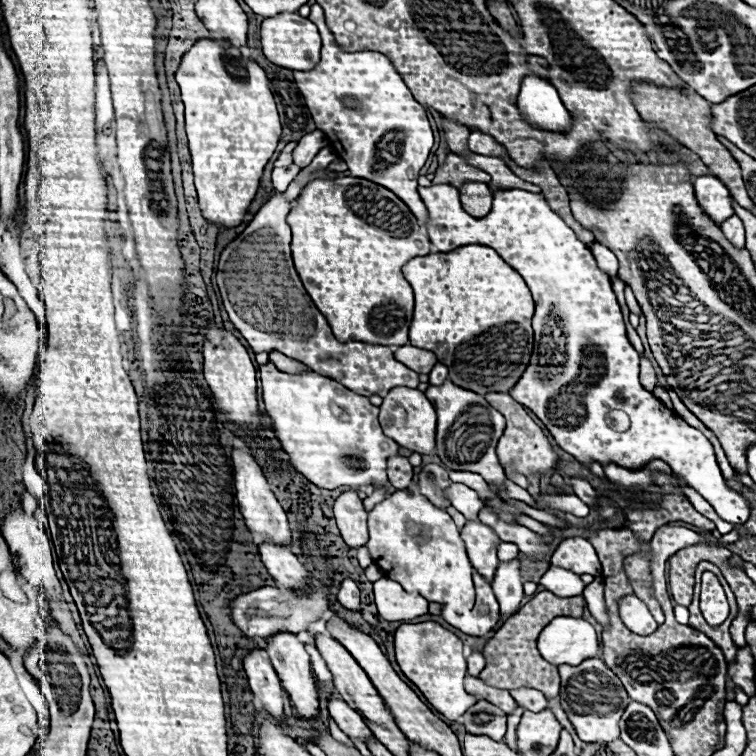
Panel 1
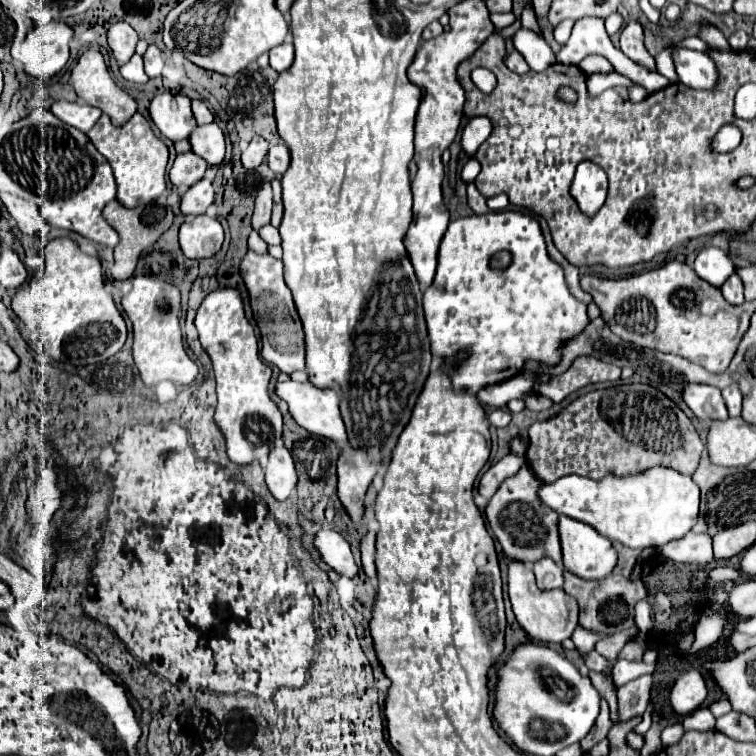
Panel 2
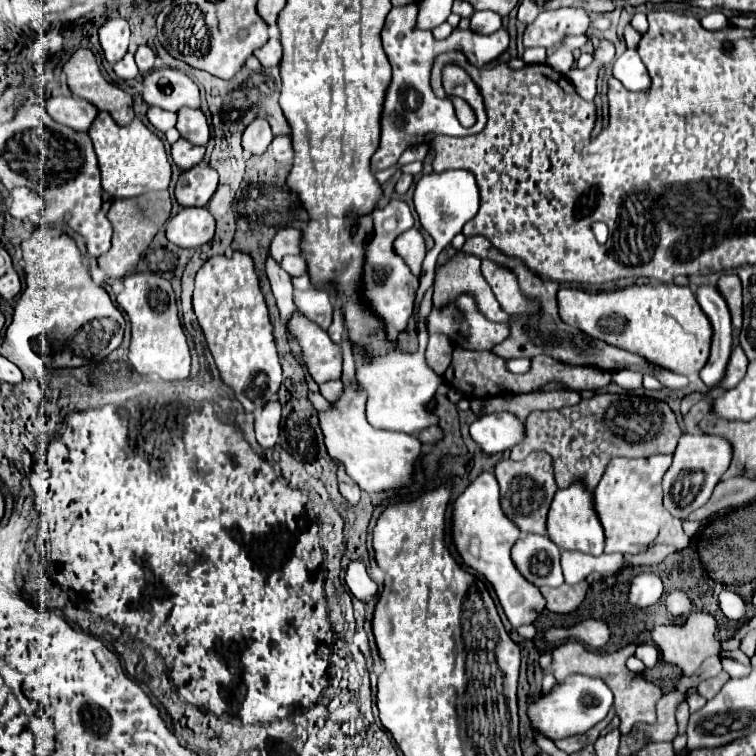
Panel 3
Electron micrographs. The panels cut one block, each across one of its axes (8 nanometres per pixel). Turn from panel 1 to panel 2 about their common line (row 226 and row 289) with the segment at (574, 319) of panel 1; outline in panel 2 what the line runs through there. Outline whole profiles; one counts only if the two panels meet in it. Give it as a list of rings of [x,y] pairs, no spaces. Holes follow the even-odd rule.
[[[500,210],[490,211],[486,214],[472,214],[472,216],[466,216],[466,218],[458,218],[454,222],[450,222],[444,238],[442,238],[442,244],[440,244],[440,252],[438,252],[438,268],[436,268],[436,276],[434,276],[434,282],[428,286],[428,290],[424,292],[424,314],[426,314],[426,322],[428,322],[428,336],[430,336],[430,342],[432,342],[432,354],[436,358],[440,358],[440,362],[444,362],[444,366],[450,368],[450,376],[452,376],[452,382],[454,382],[454,390],[466,390],[466,392],[478,392],[478,390],[484,390],[486,386],[492,386],[492,384],[498,384],[498,382],[504,382],[504,380],[510,380],[512,376],[524,372],[524,364],[528,360],[532,362],[542,362],[544,366],[556,366],[560,360],[562,360],[562,348],[566,346],[566,342],[570,342],[572,338],[576,338],[584,326],[588,326],[590,318],[588,318],[588,312],[586,312],[586,304],[584,302],[578,302],[568,286],[566,286],[566,280],[564,280],[564,270],[560,264],[556,264],[550,256],[548,256],[548,250],[546,250],[546,242],[544,242],[544,236],[542,236],[542,230],[540,230],[540,224],[538,220],[534,218],[531,213],[522,210]],[[500,250],[508,250],[512,254],[512,262],[508,268],[492,268],[490,266],[490,260],[496,252]],[[458,350],[468,350],[470,356],[468,360],[464,360],[460,366],[456,366],[456,352]]]

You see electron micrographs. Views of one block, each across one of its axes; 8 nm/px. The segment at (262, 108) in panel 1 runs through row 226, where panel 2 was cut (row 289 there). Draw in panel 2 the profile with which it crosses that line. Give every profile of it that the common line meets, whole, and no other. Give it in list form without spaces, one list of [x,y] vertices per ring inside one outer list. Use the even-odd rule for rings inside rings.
[[[220,288],[216,292],[210,292],[198,308],[194,324],[200,334],[200,344],[214,364],[218,384],[214,422],[226,438],[228,458],[242,466],[266,458],[274,446],[274,440],[282,436],[282,414],[268,396],[272,370],[260,356],[254,326],[244,316],[244,306],[238,290]]]

